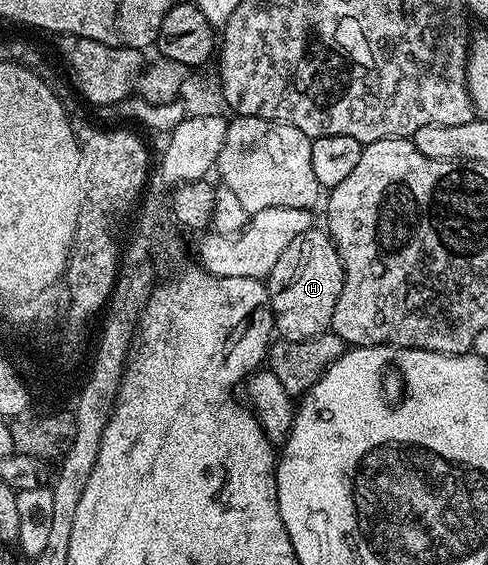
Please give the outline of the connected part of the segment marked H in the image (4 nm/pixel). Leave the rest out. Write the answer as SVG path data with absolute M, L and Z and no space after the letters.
M314 229L299 233L299 237L283 249L279 261L275 261L275 269L271 269L267 276L276 334L287 341L307 341L330 330L335 317L335 304L339 302L339 293L343 293L344 276L343 261L328 230Z

